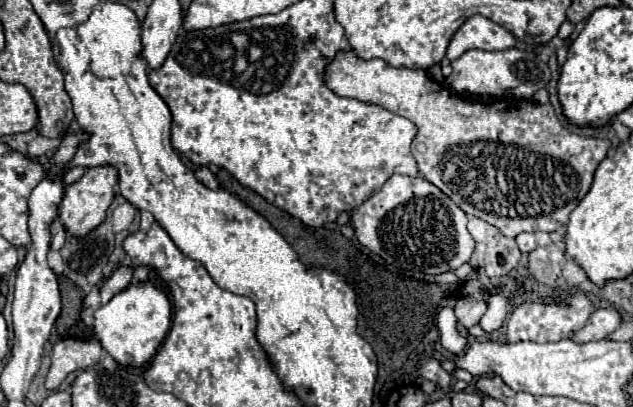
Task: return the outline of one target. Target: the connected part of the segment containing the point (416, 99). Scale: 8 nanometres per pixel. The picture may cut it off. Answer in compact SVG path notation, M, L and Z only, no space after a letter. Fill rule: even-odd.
M347 49L347 51L337 51L337 55L333 59L329 59L329 63L325 65L325 73L323 73L323 83L339 97L355 97L359 101L365 101L365 103L377 103L385 109L389 109L391 113L395 115L401 115L401 117L407 117L409 121L413 121L417 125L417 135L411 143L411 153L417 161L417 167L419 167L419 173L431 181L433 185L437 185L457 207L461 207L469 217L479 217L491 225L495 225L505 237L517 237L519 233L523 231L529 231L529 233L535 233L535 231L557 231L561 225L565 225L569 221L569 215L571 211L579 205L579 201L587 195L591 183L593 183L593 175L595 175L595 169L597 165L605 159L607 155L607 149L609 149L609 141L607 139L595 139L595 137L581 137L581 135L573 135L571 131L567 131L557 115L555 115L555 109L551 103L537 103L537 101L525 101L525 99L505 99L505 101L491 101L491 103L481 103L481 101L471 101L471 99L463 99L459 97L457 93L453 93L451 89L443 87L441 83L433 81L423 69L395 69L391 65L387 65L383 59L361 59L357 57L357 53L353 49ZM463 177L473 177L469 179L465 185L463 185Z

